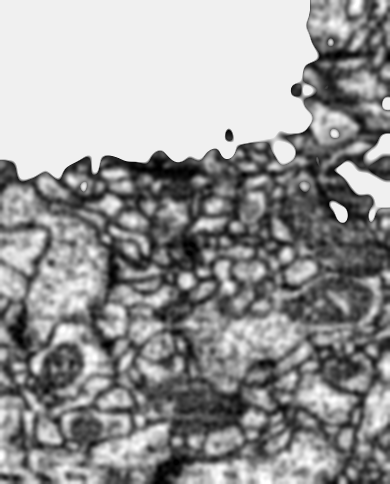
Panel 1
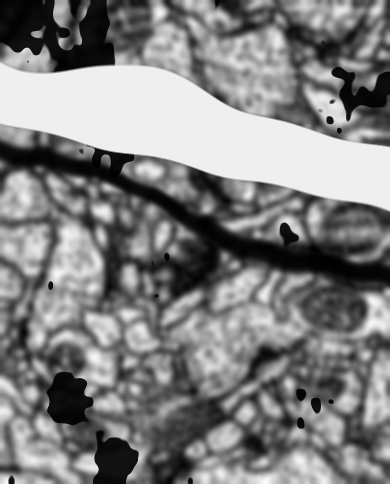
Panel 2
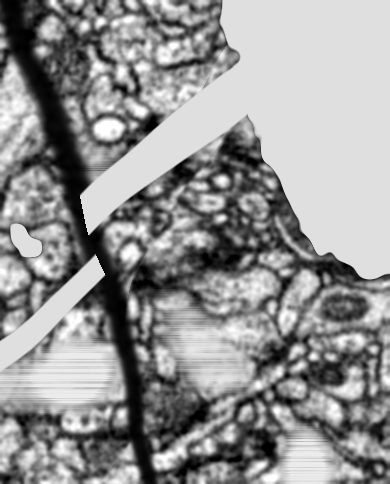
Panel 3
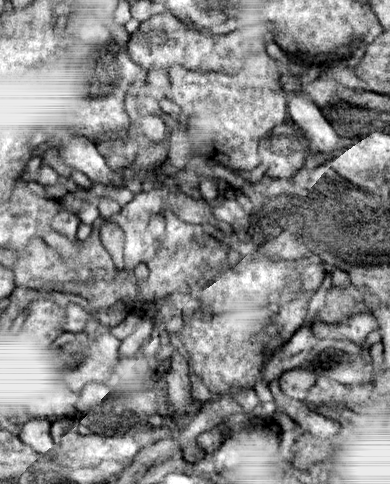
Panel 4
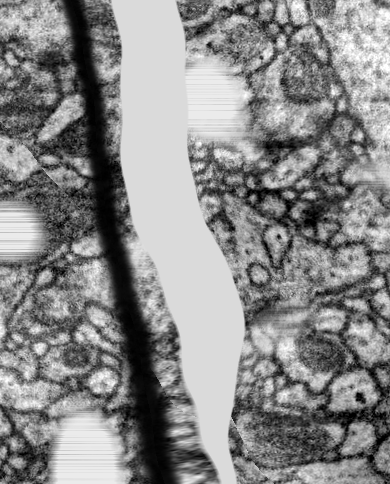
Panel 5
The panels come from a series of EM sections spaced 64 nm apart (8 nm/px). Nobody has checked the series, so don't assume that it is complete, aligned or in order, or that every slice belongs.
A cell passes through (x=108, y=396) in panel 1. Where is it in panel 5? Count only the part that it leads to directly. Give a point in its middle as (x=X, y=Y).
(x=292, y=395)

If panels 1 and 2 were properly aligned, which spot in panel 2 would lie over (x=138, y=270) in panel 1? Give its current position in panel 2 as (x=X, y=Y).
(x=134, y=285)

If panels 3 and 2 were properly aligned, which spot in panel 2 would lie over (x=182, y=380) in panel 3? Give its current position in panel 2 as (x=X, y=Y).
(x=179, y=392)

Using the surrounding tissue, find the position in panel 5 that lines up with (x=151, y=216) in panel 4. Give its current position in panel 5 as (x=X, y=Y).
(x=233, y=219)

